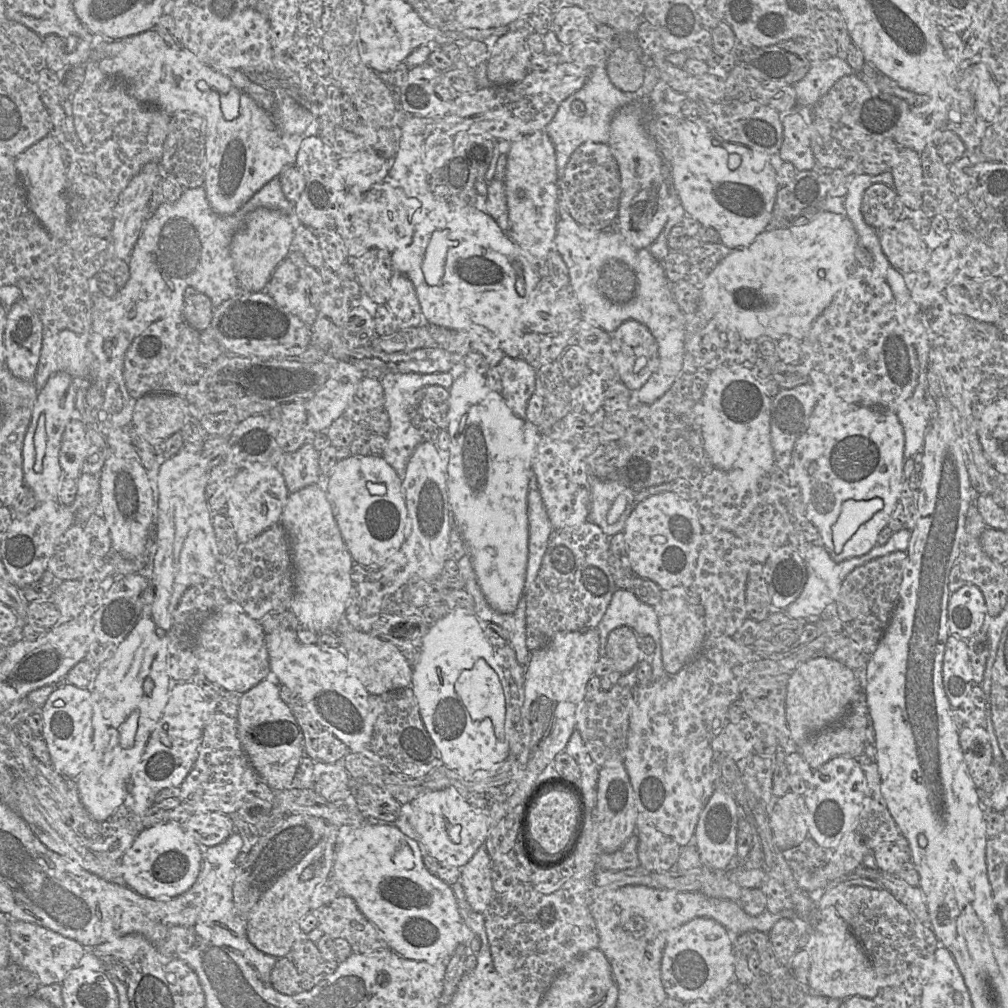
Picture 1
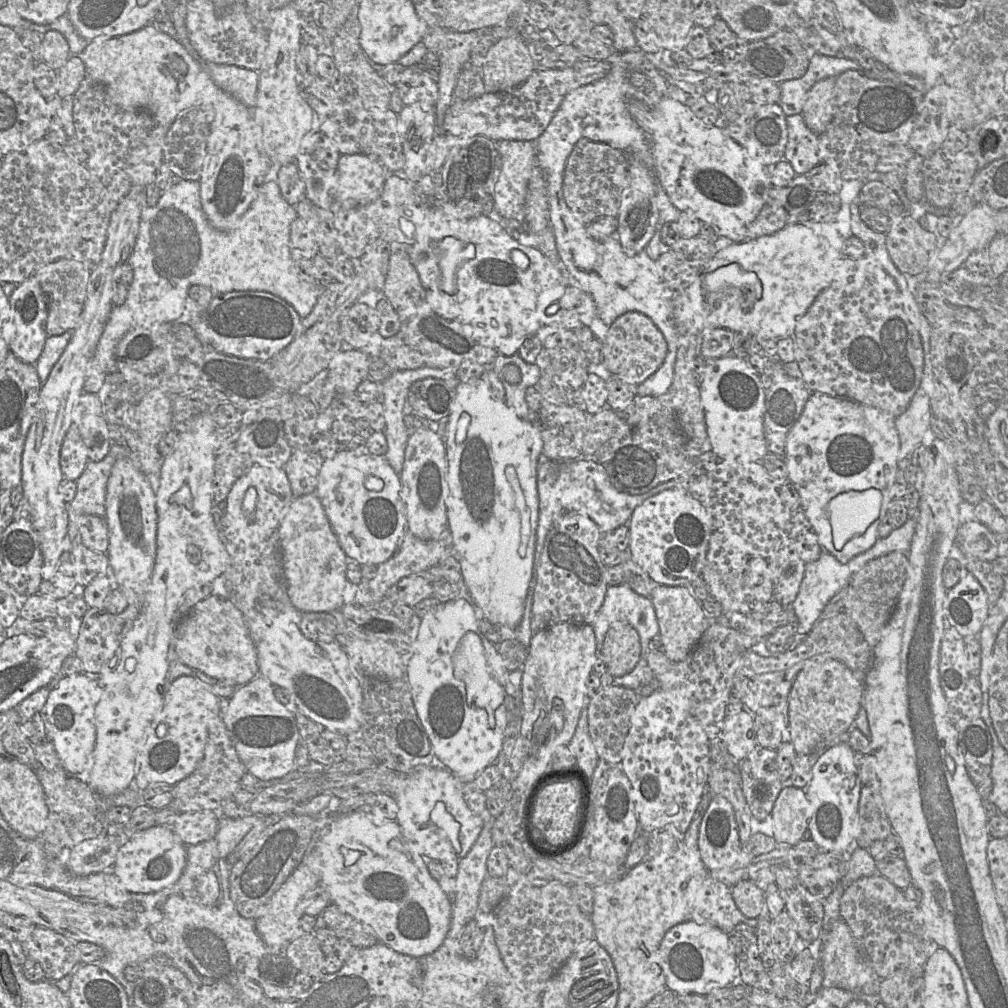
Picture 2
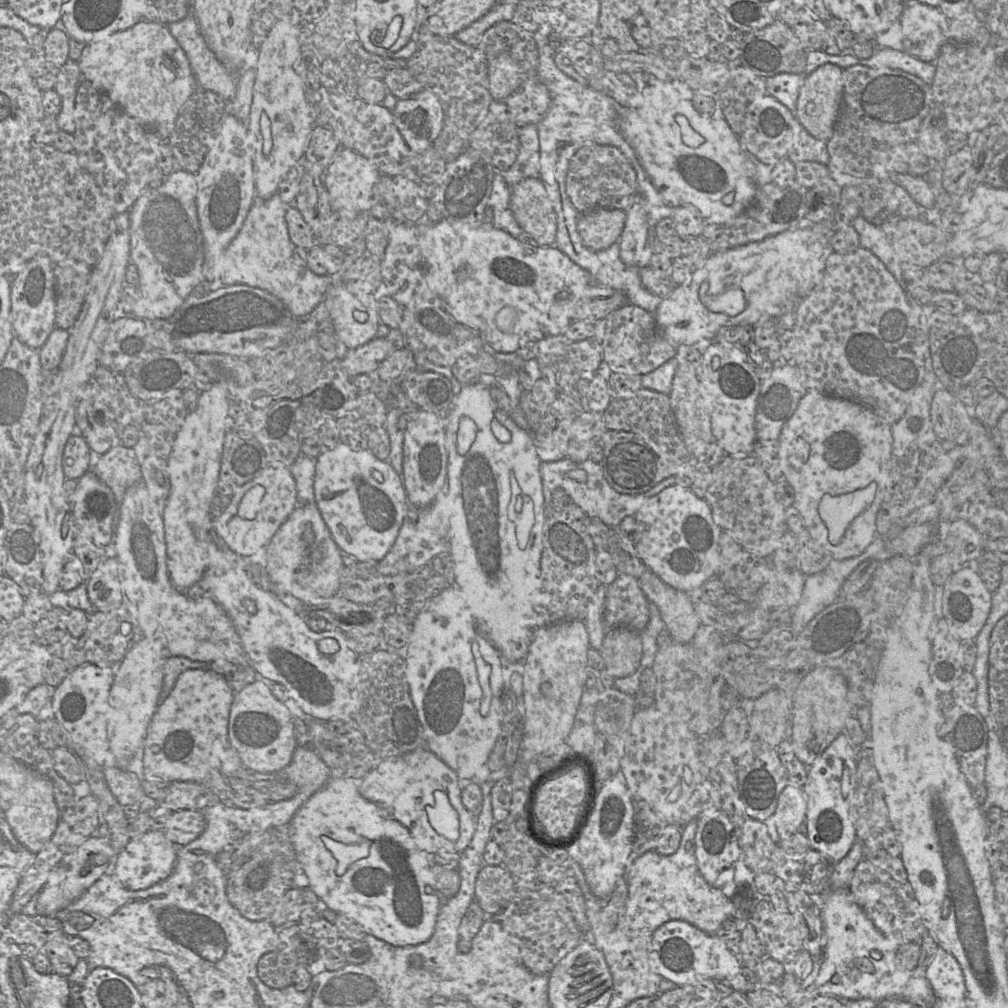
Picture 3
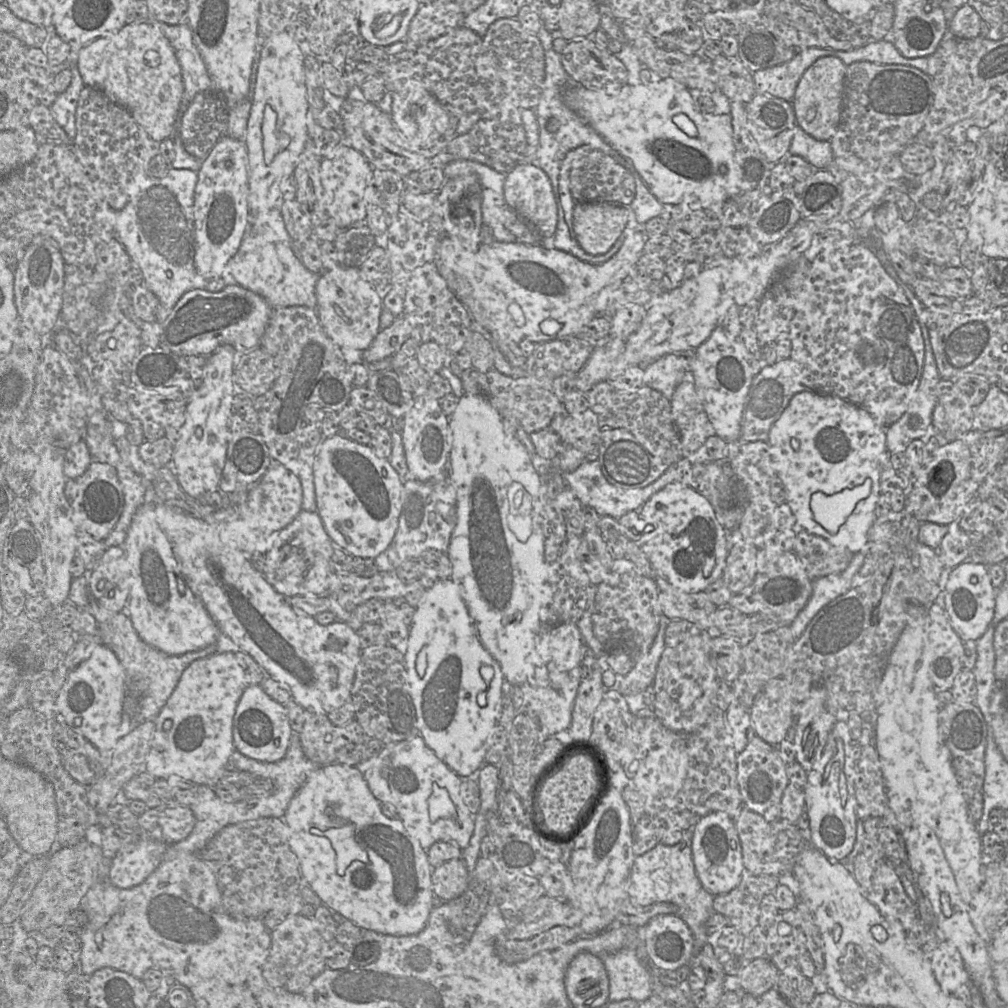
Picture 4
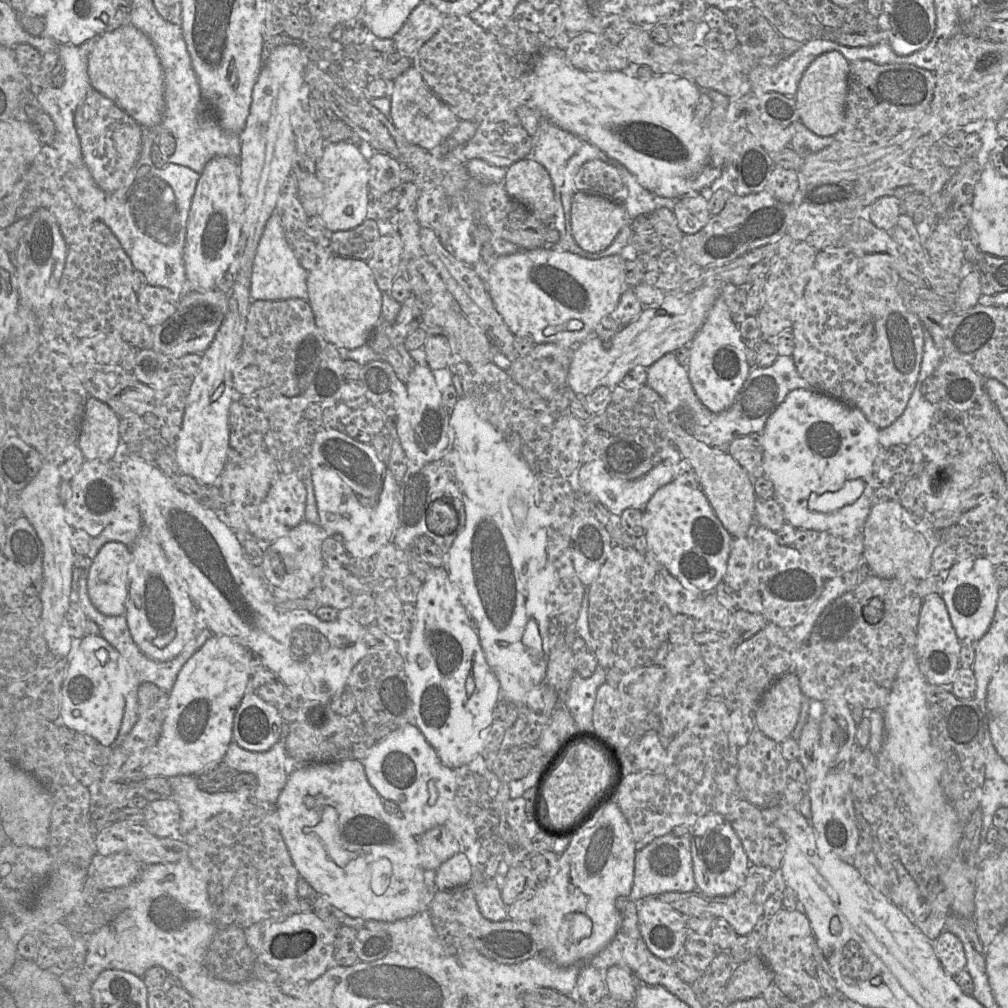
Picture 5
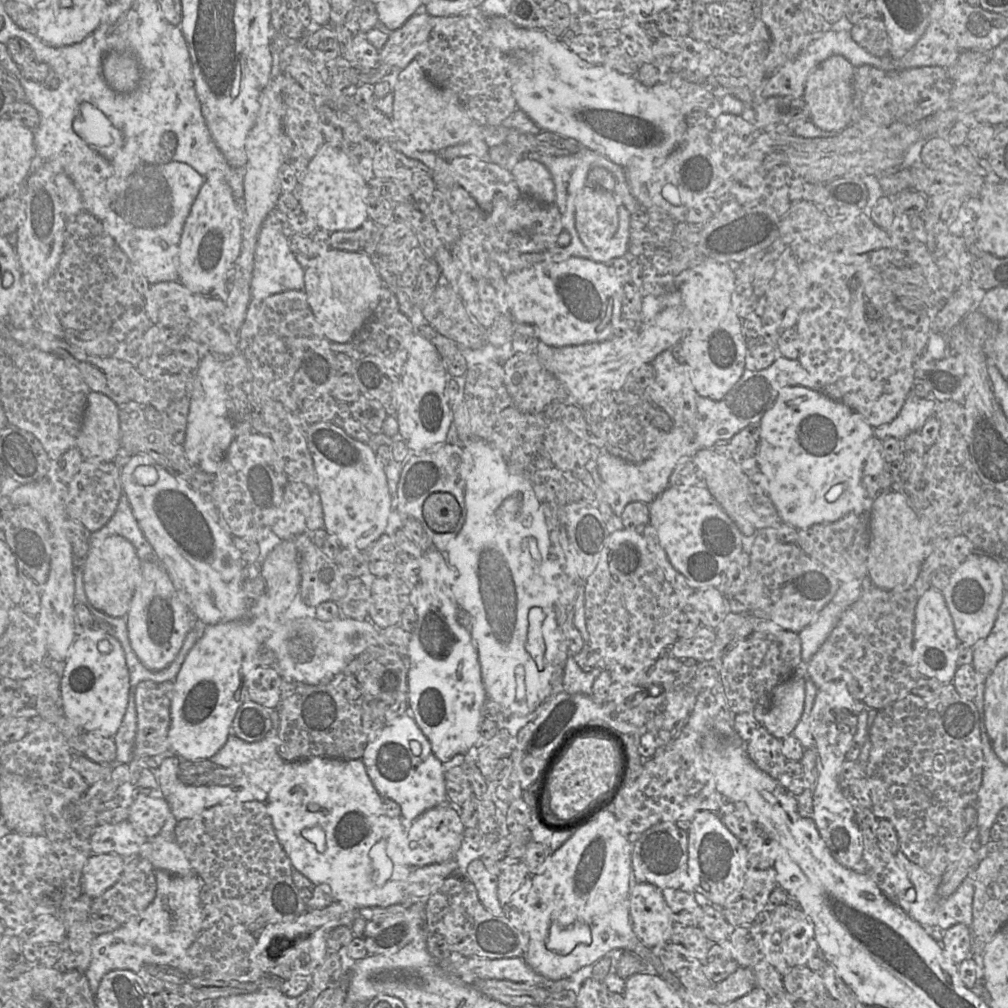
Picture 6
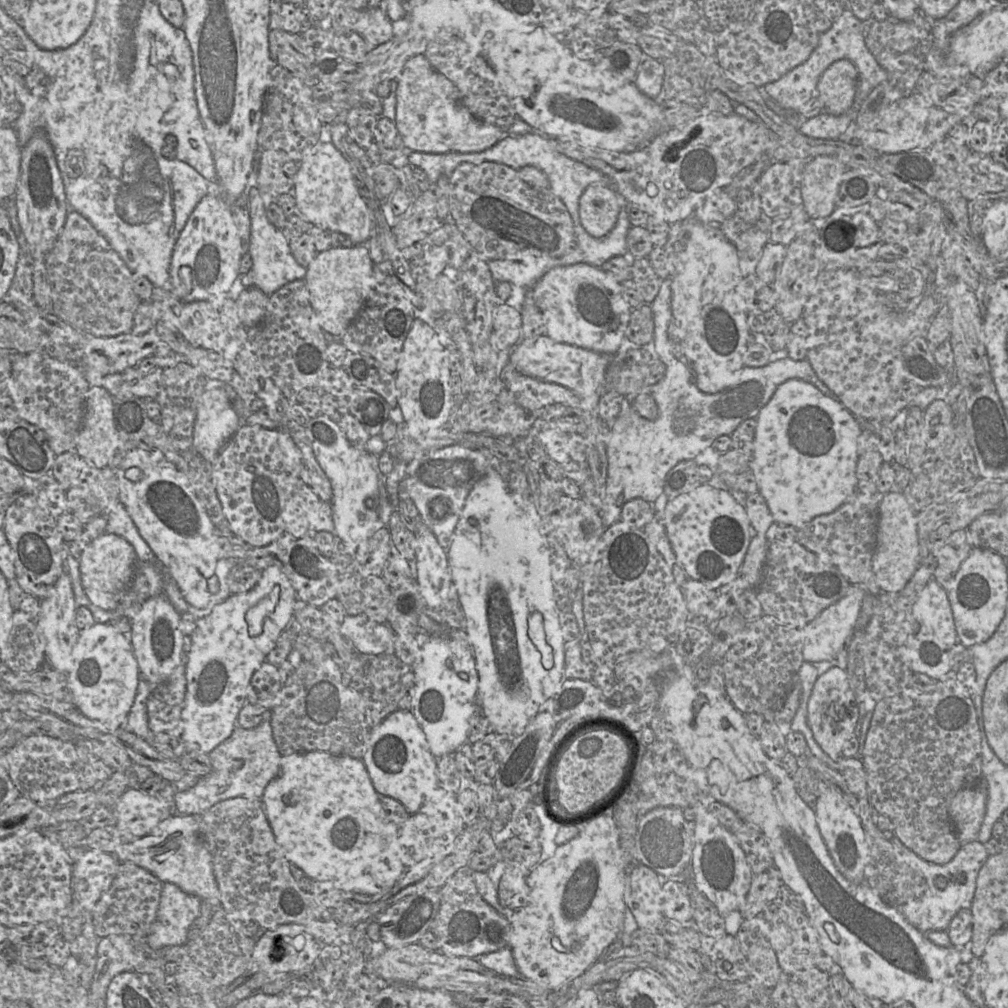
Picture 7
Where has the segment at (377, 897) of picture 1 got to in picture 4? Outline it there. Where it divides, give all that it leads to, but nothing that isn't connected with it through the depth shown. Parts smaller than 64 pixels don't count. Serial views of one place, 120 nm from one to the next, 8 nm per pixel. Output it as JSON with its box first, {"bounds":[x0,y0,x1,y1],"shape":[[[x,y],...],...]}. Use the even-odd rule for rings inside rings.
{"bounds":[281,762,436,936],"shape":[[[337,762],[318,766],[309,774],[306,782],[292,798],[281,819],[288,827],[289,847],[299,861],[302,877],[319,896],[322,904],[329,907],[331,911],[340,913],[362,930],[371,930],[381,934],[407,936],[417,934],[425,928],[429,914],[436,903],[431,881],[432,866],[428,861],[427,851],[423,850],[418,841],[411,837],[403,822],[396,818],[388,818],[382,814],[380,801],[371,793],[363,774],[355,766]]]}

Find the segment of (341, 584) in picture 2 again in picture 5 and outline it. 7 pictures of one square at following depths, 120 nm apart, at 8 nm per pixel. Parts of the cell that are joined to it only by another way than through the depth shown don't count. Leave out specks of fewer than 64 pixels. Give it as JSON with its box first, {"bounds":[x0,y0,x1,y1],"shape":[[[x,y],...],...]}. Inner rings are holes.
{"bounds":[261,520,326,598],"shape":[[[303,520],[286,536],[272,542],[265,550],[261,568],[269,584],[289,598],[304,598],[313,588],[314,577],[325,565],[321,546],[326,534],[319,524]]]}

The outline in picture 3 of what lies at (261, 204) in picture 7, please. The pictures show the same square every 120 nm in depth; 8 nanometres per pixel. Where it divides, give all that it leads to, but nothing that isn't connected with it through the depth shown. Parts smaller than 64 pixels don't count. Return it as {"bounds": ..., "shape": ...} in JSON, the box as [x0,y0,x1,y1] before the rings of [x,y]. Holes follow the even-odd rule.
{"bounds":[212,192,332,318],"shape":[[[278,192],[268,199],[256,197],[241,230],[212,267],[212,275],[215,279],[219,279],[223,286],[248,285],[263,289],[279,298],[287,306],[293,317],[305,318],[323,301],[331,286],[332,275],[317,275],[307,266],[303,266],[294,260],[293,244],[288,235],[285,219],[287,206],[280,199]]]}

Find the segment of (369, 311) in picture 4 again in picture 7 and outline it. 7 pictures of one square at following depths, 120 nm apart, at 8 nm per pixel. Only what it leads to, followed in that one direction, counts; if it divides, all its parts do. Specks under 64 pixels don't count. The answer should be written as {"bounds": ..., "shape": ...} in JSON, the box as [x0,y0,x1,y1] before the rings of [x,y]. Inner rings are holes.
{"bounds":[304,244,374,336],"shape":[[[366,244],[331,247],[316,254],[306,267],[304,280],[311,307],[322,331],[334,336],[342,336],[373,294],[374,263]]]}

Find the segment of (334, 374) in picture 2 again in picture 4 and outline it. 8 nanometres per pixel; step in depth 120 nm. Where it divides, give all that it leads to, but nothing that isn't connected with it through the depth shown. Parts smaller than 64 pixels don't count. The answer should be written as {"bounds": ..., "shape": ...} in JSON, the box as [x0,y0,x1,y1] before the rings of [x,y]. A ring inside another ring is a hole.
{"bounds":[363,316,411,363],"shape":[[[396,316],[393,323],[380,329],[371,345],[363,351],[363,362],[372,363],[392,357],[411,337],[411,325],[403,316]]]}

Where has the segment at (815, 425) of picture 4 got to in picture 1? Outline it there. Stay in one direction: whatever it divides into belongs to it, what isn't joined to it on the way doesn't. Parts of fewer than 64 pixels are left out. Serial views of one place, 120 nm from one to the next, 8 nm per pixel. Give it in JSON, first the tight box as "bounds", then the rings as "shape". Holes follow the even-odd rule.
{"bounds":[787,396,905,562],"shape":[[[835,396],[818,397],[817,403],[809,418],[805,431],[798,437],[792,452],[791,467],[787,473],[791,486],[798,486],[801,490],[805,505],[805,516],[817,528],[820,538],[819,544],[823,546],[836,562],[843,562],[850,558],[856,558],[867,554],[877,545],[877,537],[880,531],[888,525],[891,515],[898,502],[899,493],[904,481],[903,465],[905,461],[905,435],[903,427],[895,411],[878,407],[859,406],[856,403],[847,403],[843,399]]]}

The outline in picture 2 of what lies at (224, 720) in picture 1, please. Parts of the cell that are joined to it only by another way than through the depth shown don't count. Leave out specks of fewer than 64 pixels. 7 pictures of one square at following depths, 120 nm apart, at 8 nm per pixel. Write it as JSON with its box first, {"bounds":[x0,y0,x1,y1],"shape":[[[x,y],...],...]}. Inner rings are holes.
{"bounds":[171,716,246,814],"shape":[[[221,716],[210,723],[203,757],[197,768],[187,778],[178,782],[172,791],[171,806],[179,814],[193,811],[219,811],[223,803],[233,799],[233,795],[246,769],[240,760],[233,741]]]}

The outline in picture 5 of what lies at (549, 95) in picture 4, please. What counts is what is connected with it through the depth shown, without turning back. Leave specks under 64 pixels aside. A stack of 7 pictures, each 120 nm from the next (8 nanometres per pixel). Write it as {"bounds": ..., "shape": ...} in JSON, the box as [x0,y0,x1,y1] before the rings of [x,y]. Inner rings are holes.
{"bounds":[533,117,633,260],"shape":[[[542,117],[539,130],[533,139],[533,159],[542,164],[548,171],[553,186],[556,202],[556,212],[552,227],[560,234],[559,241],[551,247],[555,250],[562,250],[577,254],[581,257],[596,260],[612,255],[625,255],[629,251],[629,242],[633,235],[631,225],[627,222],[620,230],[613,243],[605,250],[599,253],[589,253],[584,251],[575,242],[572,235],[572,201],[576,193],[575,177],[580,167],[587,161],[599,159],[606,163],[618,163],[616,160],[608,157],[603,151],[590,142],[570,133],[555,125],[548,119]]]}

